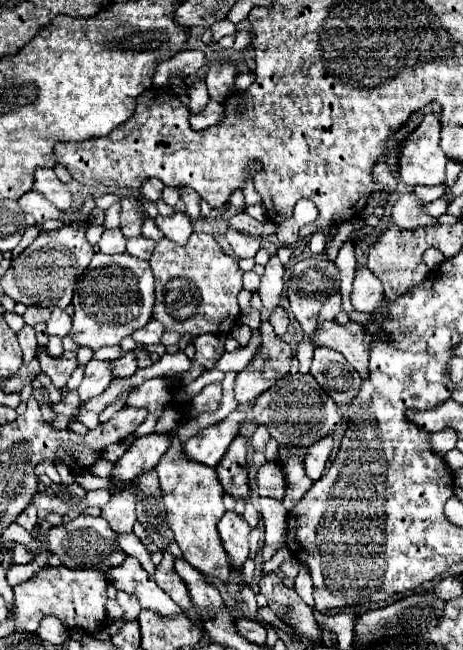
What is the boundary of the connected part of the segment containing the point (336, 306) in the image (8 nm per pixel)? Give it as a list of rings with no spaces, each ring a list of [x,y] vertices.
[[[340,292],[330,296],[328,302],[322,306],[320,314],[318,314],[318,324],[324,324],[326,320],[334,320],[336,314],[342,310],[342,304],[340,304]]]

